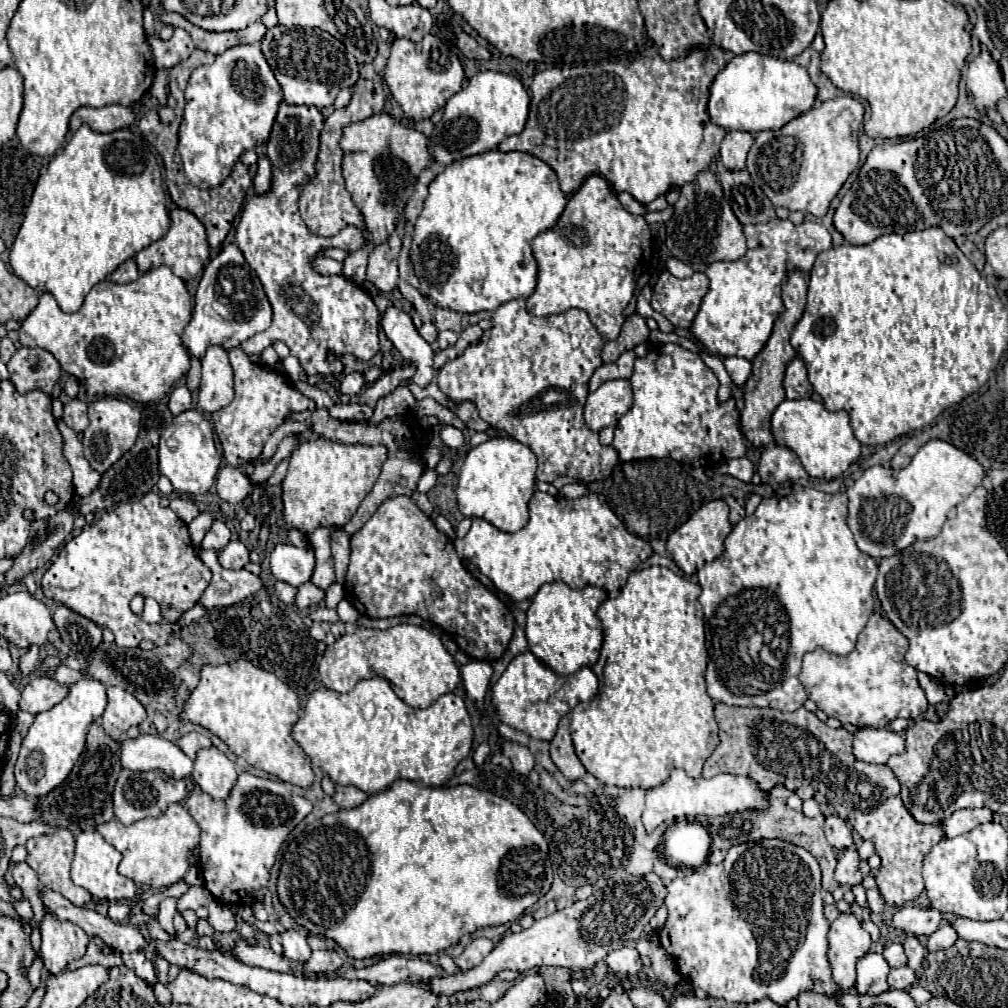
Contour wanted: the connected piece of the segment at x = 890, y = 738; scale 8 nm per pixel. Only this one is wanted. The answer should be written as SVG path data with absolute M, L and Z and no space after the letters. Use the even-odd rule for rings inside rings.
M861 728L853 740L853 754L857 760L869 764L887 764L895 754L905 752L905 738L891 730Z

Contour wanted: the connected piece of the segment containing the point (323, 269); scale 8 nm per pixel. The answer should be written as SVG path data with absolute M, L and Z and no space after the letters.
M319 256L319 258L313 262L313 268L317 268L317 272L321 272L321 274L341 274L343 264L341 264L341 262L335 262L335 260L331 260L331 258Z

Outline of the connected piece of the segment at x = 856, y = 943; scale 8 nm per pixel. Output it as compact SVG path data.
M843 912L831 922L827 940L827 958L831 964L833 980L843 992L849 992L855 986L857 958L869 952L871 936L861 928L861 922L855 918L855 914Z

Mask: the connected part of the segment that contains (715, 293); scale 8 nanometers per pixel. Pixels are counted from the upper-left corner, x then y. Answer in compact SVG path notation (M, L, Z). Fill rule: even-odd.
M773 218L765 224L749 224L745 226L747 236L747 254L737 262L713 262L705 274L709 278L709 290L701 298L699 310L695 314L695 320L691 324L691 332L701 342L709 354L715 356L739 356L753 360L757 352L765 346L765 340L769 340L769 332L773 330L773 324L777 316L785 310L781 300L781 280L789 272L789 268L799 268L805 274L809 274L815 258L819 252L831 248L831 234L827 228L819 222L803 222L795 226L791 220Z

